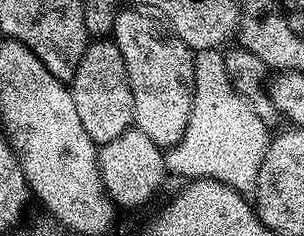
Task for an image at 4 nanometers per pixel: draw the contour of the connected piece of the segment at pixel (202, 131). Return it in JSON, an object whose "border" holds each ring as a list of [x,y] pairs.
{"border":[[[200,49],[194,53],[193,81],[194,97],[192,111],[189,113],[188,127],[179,144],[174,144],[165,154],[166,170],[169,174],[182,176],[182,179],[212,178],[224,182],[243,195],[251,194],[260,166],[264,161],[265,152],[270,146],[272,136],[269,124],[260,119],[253,107],[232,86],[231,76],[224,64],[225,54],[219,49]]]}

